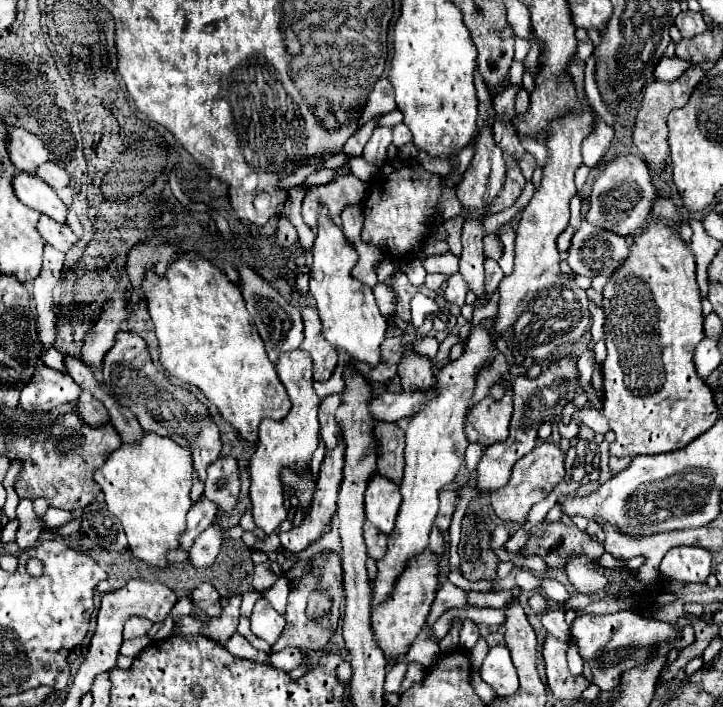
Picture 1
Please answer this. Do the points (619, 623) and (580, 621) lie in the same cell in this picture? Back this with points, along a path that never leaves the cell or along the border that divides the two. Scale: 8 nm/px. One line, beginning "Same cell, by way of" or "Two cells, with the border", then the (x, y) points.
Same cell, by way of (612, 619), (601, 627)

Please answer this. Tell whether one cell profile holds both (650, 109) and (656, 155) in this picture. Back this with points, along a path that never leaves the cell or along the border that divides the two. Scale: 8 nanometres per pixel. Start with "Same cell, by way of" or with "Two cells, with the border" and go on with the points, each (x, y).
Same cell, by way of (660, 134)

